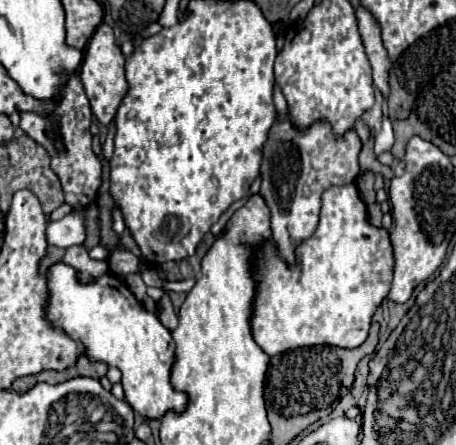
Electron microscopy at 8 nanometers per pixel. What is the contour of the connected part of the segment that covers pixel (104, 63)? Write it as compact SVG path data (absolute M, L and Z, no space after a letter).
M99 24L97 30L93 32L93 36L87 42L85 48L85 56L79 68L79 76L81 76L81 84L85 88L85 94L91 102L91 110L97 116L97 120L105 126L113 120L125 92L127 92L127 78L125 78L125 56L121 52L121 48L115 44L115 34L111 30L111 26L107 24Z

